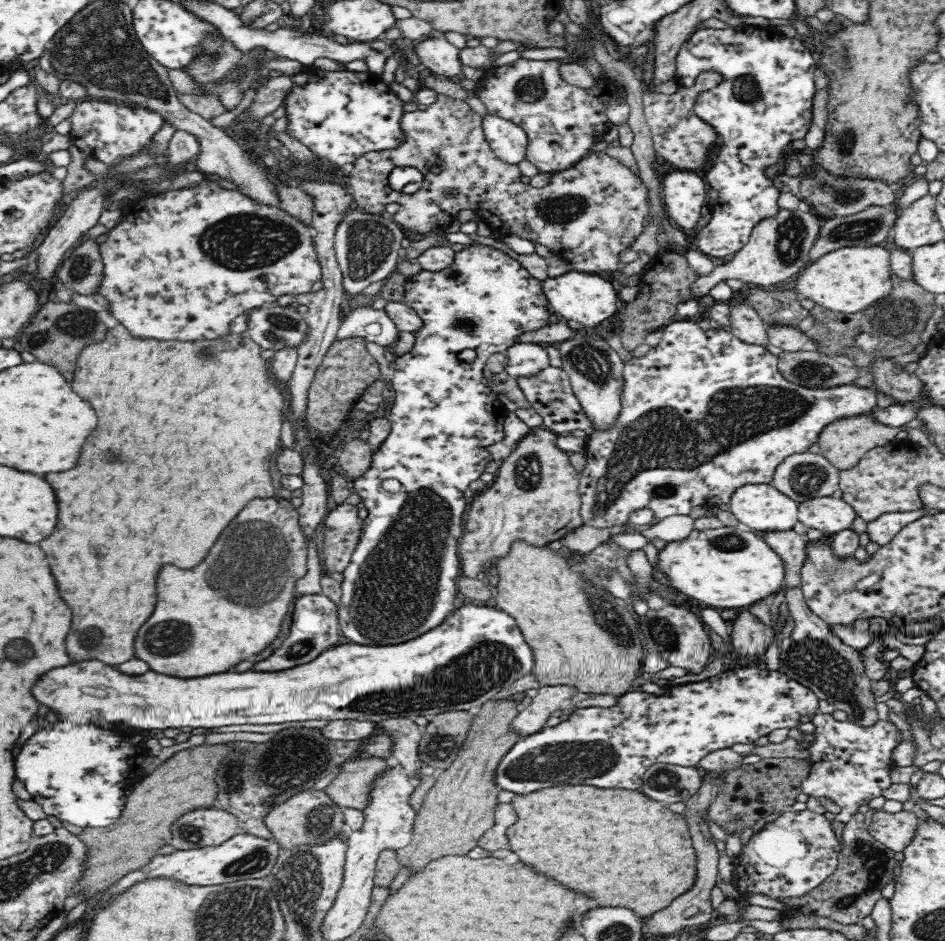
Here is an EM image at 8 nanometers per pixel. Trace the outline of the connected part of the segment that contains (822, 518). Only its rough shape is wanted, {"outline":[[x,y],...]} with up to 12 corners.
{"outline":[[841,498],[798,504],[798,518],[829,537],[849,530],[856,511]]}

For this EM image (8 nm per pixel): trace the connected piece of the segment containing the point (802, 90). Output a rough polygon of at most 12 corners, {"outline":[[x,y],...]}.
{"outline":[[774,27],[701,29],[675,81],[720,147],[698,251],[722,258],[778,212],[764,168],[804,138],[814,56]]}

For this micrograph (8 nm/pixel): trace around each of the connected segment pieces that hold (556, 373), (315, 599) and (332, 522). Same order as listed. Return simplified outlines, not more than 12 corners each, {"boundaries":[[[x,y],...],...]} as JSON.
{"boundaries":[[[563,368],[517,383],[559,436],[594,430]],[[298,596],[288,638],[258,662],[278,672],[338,645],[337,605]],[[358,507],[325,516],[318,536],[329,574],[348,567],[363,534]]]}

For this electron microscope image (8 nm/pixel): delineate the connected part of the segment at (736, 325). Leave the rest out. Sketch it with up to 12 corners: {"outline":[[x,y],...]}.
{"outline":[[746,302],[730,306],[728,330],[768,344],[766,324]]}

